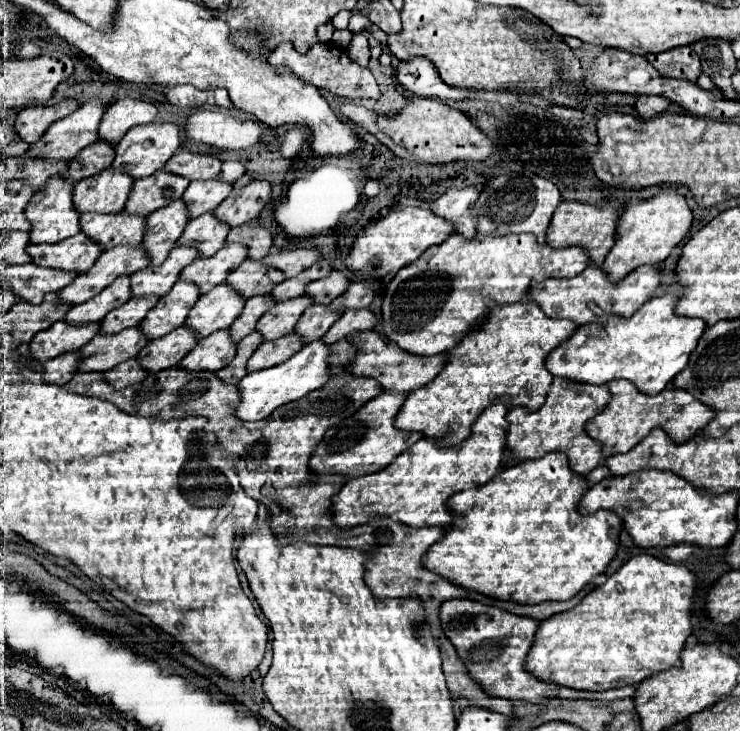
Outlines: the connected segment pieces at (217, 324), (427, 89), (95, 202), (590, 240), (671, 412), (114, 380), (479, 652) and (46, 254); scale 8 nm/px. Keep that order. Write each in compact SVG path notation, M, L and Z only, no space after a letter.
M221 283L199 297L187 317L187 325L195 329L197 337L207 337L217 329L227 329L241 315L245 301L247 299L233 287Z
M415 57L407 63L397 65L397 81L419 97L437 97L437 99L469 99L475 89L459 89L443 83L437 69L423 57Z
M105 169L75 185L75 207L81 213L117 213L125 209L133 187L133 177L121 169Z
M561 201L553 213L553 221L547 229L549 245L583 245L591 253L591 265L601 265L605 255L615 243L619 211L615 207L597 207L581 201Z
M627 379L611 381L607 383L607 389L611 391L613 399L601 413L597 413L587 423L587 433L603 445L605 457L611 457L615 453L627 453L627 449L635 447L655 427L667 429L667 433L671 433L671 439L675 441L685 441L685 437L697 435L715 417L715 409L697 401L685 389L667 387L657 395L645 395Z
M137 357L129 359L129 361L123 361L123 365L117 365L117 367L113 367L111 371L105 373L107 381L111 381L111 385L113 385L115 389L125 389L127 385L139 383L139 381L143 381L147 375L149 375L149 371L145 371L145 369L139 365L139 359L137 359Z
M451 599L441 605L441 625L449 641L455 645L461 661L465 663L471 677L493 697L503 699L539 699L539 697L561 697L561 699L623 699L633 697L637 687L625 685L619 689L607 691L579 691L571 687L563 687L557 683L547 683L537 679L533 673L525 669L527 653L533 645L535 633L539 629L539 621L533 617L515 615L503 611L493 605L485 605L481 601L471 599Z
M83 231L63 239L59 243L29 243L27 253L33 257L35 265L67 269L75 273L85 273L97 261L103 247L87 237Z

